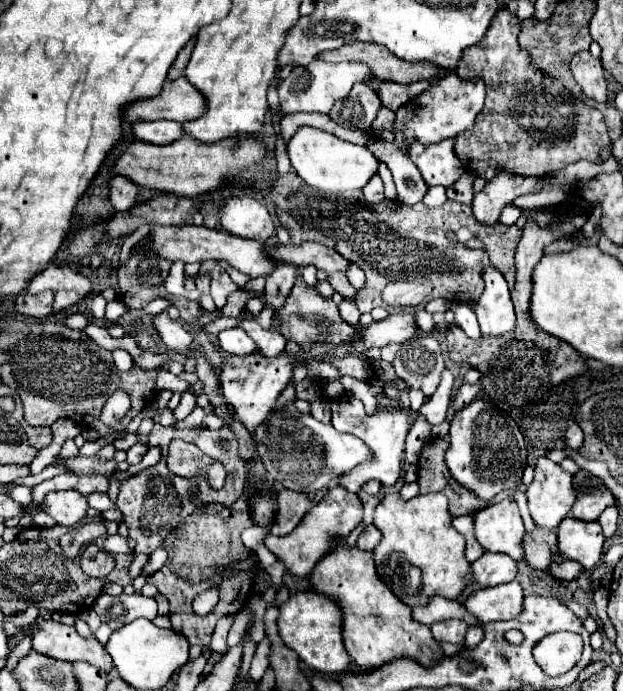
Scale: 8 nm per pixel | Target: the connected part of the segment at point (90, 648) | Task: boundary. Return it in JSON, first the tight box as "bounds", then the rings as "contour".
{"bounds":[32,619,112,669],"contour":[[[52,619],[36,621],[32,635],[32,649],[36,653],[48,655],[62,661],[86,661],[98,669],[112,669],[112,659],[108,657],[102,643],[96,637],[80,637],[72,625],[62,625]]]}

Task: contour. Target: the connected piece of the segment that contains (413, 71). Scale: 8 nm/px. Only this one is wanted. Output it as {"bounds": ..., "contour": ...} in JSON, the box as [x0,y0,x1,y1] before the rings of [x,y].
{"bounds":[318,41,440,85],"contour":[[[352,41],[342,45],[340,49],[320,53],[318,59],[324,61],[360,61],[372,69],[372,75],[380,81],[394,81],[402,85],[416,83],[420,79],[432,79],[440,73],[438,67],[430,63],[416,63],[410,65],[406,61],[400,61],[394,53],[388,53],[382,45],[374,43],[360,43]]]}

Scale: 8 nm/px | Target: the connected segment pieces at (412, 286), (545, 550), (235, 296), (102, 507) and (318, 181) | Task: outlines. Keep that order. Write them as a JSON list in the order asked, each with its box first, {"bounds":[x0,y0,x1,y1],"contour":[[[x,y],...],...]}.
[{"bounds":[384,277,432,307],"contour":[[[426,277],[414,279],[414,281],[400,281],[400,283],[390,283],[384,289],[384,303],[390,307],[416,307],[428,297],[432,291],[432,285]]]},{"bounds":[524,527,558,575],"contour":[[[536,527],[536,531],[532,535],[524,537],[524,549],[526,549],[526,563],[532,569],[548,575],[548,565],[552,563],[552,553],[558,553],[556,533]]]},{"bounds":[220,289,260,317],"contour":[[[238,289],[238,291],[234,291],[234,293],[230,295],[228,305],[224,305],[224,307],[220,309],[220,313],[227,317],[237,317],[244,311],[244,303],[246,303],[250,297],[256,297],[256,295],[260,295],[260,293],[244,293],[242,289]]]},{"bounds":[86,493,116,511],"contour":[[[90,493],[90,497],[86,497],[86,499],[88,499],[88,507],[92,507],[92,509],[96,509],[96,511],[106,511],[106,509],[110,509],[110,507],[116,507],[116,505],[108,499],[106,493]]]},{"bounds":[288,127,380,193],"contour":[[[302,127],[298,133],[288,141],[288,157],[294,171],[314,189],[324,193],[344,193],[352,189],[364,189],[366,183],[378,173],[380,161],[368,147],[360,147],[338,139],[326,131],[314,127]]]}]

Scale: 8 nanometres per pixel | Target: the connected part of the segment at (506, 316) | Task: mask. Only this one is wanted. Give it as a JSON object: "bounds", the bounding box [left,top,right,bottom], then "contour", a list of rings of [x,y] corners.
{"bounds":[474,261,516,335],"contour":[[[484,261],[484,283],[484,293],[474,303],[482,335],[504,335],[514,331],[516,313],[510,299],[510,289],[502,273],[488,261]]]}

